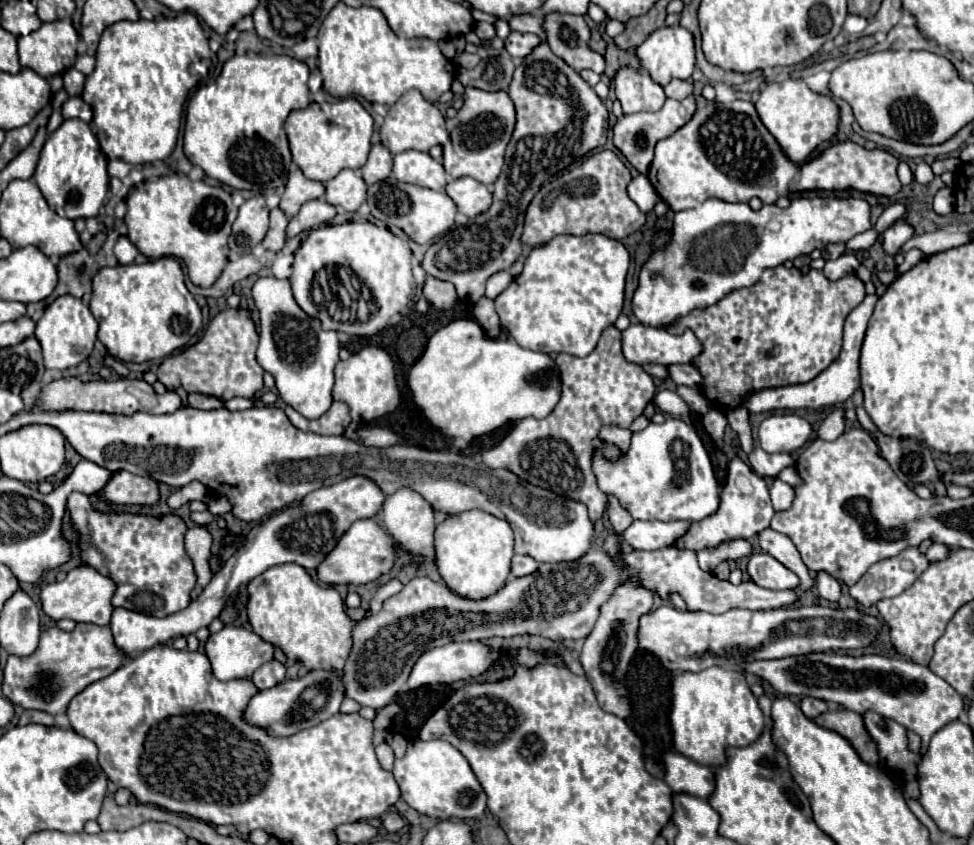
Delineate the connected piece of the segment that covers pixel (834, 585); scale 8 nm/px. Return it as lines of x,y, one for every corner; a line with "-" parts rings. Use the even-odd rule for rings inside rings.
828,573
816,575
816,587
818,587
818,593
822,599
828,599
832,603
836,603
840,599
840,583
834,577
830,577

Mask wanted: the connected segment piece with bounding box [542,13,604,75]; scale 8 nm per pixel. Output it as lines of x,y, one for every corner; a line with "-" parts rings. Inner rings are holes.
550,13
544,17
542,29
550,49
562,57
572,69
590,69
598,75
604,73
604,57
588,49
590,29
584,17

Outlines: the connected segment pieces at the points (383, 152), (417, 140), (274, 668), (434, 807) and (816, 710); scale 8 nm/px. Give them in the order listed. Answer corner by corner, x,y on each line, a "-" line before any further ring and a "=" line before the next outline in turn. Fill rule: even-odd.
382,143
372,145
368,161
360,171
368,185
374,185
374,183
386,179
392,173
392,153
=
410,89
406,91
388,111
388,115
384,117
384,125
382,125
382,135
388,139
388,149
396,155
408,149
416,149
416,151
428,151
434,145
444,145
446,141
450,141
446,125
444,125
444,115
440,113
440,109
432,103
428,103
420,91
=
272,659
272,661
268,661
266,665
262,665
260,669
254,671
252,683
254,683
258,689
270,689
270,687
278,685
278,683
284,679
284,673
286,673
286,667
284,667
280,661
=
442,739
434,741
414,741
402,759
394,763
394,779
402,791
402,799
416,811
436,817
438,813
446,819
478,819
482,821
488,807
488,797
476,779
466,757
=
804,697
804,699
800,701
800,709
802,709
802,713
804,713
808,719
814,719
816,715
820,715
820,713
826,711
826,703
820,701
820,699
814,699
814,697

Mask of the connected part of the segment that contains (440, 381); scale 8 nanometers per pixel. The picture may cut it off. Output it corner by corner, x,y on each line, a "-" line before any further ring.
470,319
452,321
428,339
424,355
408,373
408,389
414,405
424,415
422,421
426,427
436,429
450,439
460,437
464,441
488,435
498,427
524,417
544,419
560,401
560,377
556,363
546,353
524,349
512,339
486,339
482,335
482,327

